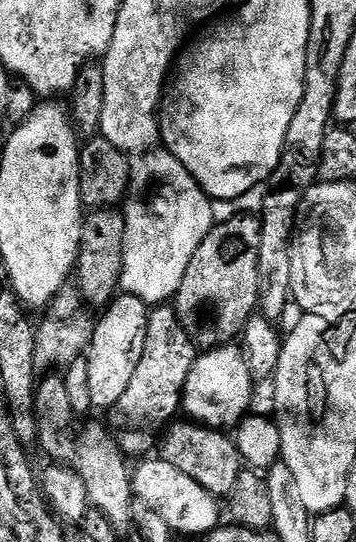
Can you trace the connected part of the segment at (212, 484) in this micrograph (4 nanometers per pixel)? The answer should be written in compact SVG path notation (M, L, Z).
M196 422L184 423L174 423L164 433L159 444L160 459L171 462L175 470L183 470L187 478L195 478L195 482L199 482L199 486L203 486L203 490L207 490L212 496L229 498L243 469L241 451L237 448L236 439L216 428L207 428Z

